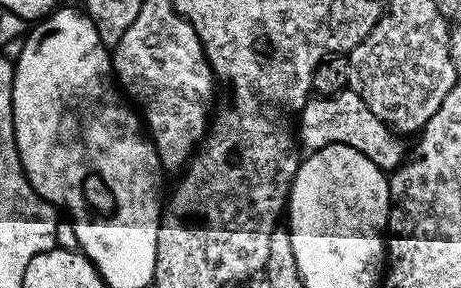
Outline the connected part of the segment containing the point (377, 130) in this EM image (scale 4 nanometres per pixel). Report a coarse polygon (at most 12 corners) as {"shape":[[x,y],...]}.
{"shape":[[353,91],[315,96],[296,137],[307,150],[347,145],[383,171],[408,149]]}

